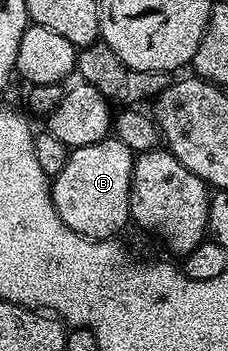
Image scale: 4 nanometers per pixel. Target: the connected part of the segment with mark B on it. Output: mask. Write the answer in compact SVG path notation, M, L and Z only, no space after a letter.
M109 137L94 145L82 145L69 150L62 173L51 180L52 204L62 221L74 233L91 239L113 238L124 226L129 226L130 181L134 152L122 141Z

